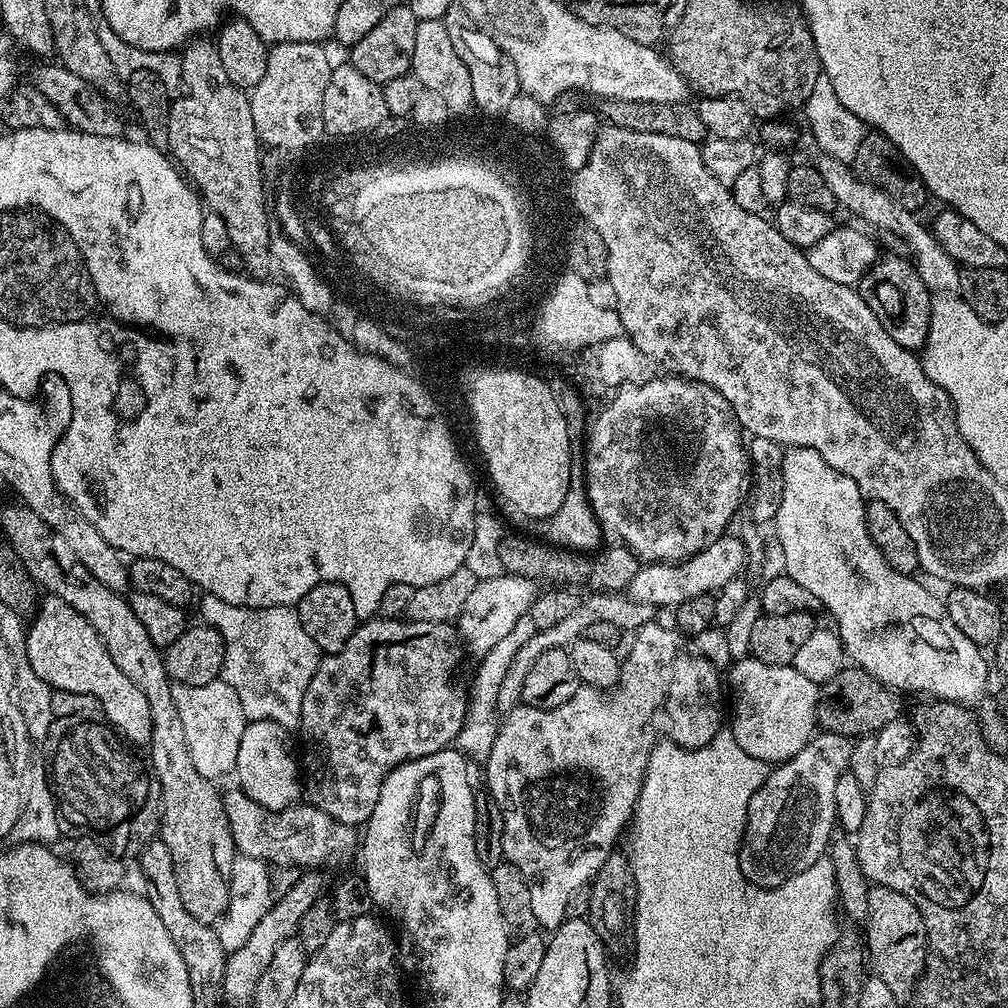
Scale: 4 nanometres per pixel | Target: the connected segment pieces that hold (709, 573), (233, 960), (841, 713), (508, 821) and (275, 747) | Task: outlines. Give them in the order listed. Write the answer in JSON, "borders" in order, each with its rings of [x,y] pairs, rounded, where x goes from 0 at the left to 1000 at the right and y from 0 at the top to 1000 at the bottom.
{"borders":[[[[719,530],[700,546],[688,550],[684,556],[674,558],[643,558],[640,559],[625,577],[622,590],[633,597],[641,597],[652,605],[670,604],[671,600],[681,597],[681,593],[692,593],[709,589],[720,577],[735,570],[740,563],[738,540],[733,531]]],[[[306,863],[301,866],[299,873],[294,873],[282,885],[282,890],[275,892],[271,896],[270,902],[252,919],[248,931],[235,944],[229,945],[222,953],[222,982],[220,985],[223,993],[231,992],[232,995],[238,996],[249,993],[252,986],[252,978],[256,978],[256,970],[260,970],[260,962],[268,958],[268,950],[272,950],[272,942],[280,938],[280,935],[291,932],[295,928],[295,921],[300,915],[300,909],[304,903],[308,902],[313,892],[320,890],[321,873],[317,870],[318,866],[313,863]]],[[[839,661],[823,677],[813,680],[813,691],[810,697],[810,717],[818,726],[852,732],[869,727],[879,716],[894,713],[897,702],[894,688],[880,683],[859,665]]],[[[648,617],[631,624],[627,639],[627,644],[617,655],[615,664],[615,678],[609,683],[596,685],[576,681],[571,686],[569,692],[565,696],[558,696],[558,700],[538,704],[537,702],[525,702],[523,700],[513,700],[503,707],[495,715],[490,732],[490,740],[486,744],[484,753],[479,759],[480,766],[484,769],[483,785],[488,787],[490,796],[494,796],[494,804],[498,804],[498,819],[500,820],[500,853],[503,856],[514,859],[526,879],[526,900],[530,903],[530,911],[537,922],[551,923],[560,916],[562,912],[562,895],[565,892],[565,887],[573,883],[573,879],[578,877],[586,878],[587,873],[593,867],[593,863],[612,844],[611,836],[615,833],[615,828],[620,828],[625,814],[631,805],[631,793],[635,790],[635,782],[639,778],[639,769],[643,753],[647,747],[649,731],[647,731],[647,709],[651,706],[654,698],[659,698],[664,694],[667,698],[675,698],[675,723],[669,727],[672,738],[679,742],[695,742],[700,740],[711,728],[716,725],[717,716],[720,714],[720,694],[714,688],[714,671],[712,663],[701,650],[693,651],[690,647],[683,644],[684,636],[670,622]]],[[[251,714],[244,720],[240,728],[240,740],[236,740],[236,756],[232,763],[232,770],[238,773],[237,785],[243,786],[256,800],[268,806],[278,806],[295,797],[300,790],[300,762],[296,757],[296,750],[286,743],[287,727],[278,718],[270,714]]]]}

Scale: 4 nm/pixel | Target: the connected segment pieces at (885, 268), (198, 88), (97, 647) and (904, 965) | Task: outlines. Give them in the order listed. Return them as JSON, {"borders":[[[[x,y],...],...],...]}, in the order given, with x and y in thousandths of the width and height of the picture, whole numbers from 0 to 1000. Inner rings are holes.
{"borders":[[[[877,254],[865,263],[851,281],[853,295],[867,308],[867,315],[875,319],[879,331],[891,339],[891,343],[906,347],[916,346],[921,334],[926,291],[911,276],[911,268],[904,257],[893,254]],[[897,257],[897,258],[896,258]]],[[[195,38],[189,41],[182,49],[179,60],[181,93],[171,99],[166,150],[181,168],[182,174],[192,184],[205,209],[217,212],[220,220],[224,220],[224,229],[228,232],[230,245],[236,248],[236,252],[240,252],[242,270],[251,276],[265,275],[266,265],[269,267],[272,262],[272,230],[271,227],[266,227],[268,208],[262,204],[262,173],[258,169],[260,144],[252,129],[252,113],[247,92],[228,81],[228,76],[220,65],[220,58],[216,58],[216,50],[209,39]]],[[[51,589],[45,590],[39,596],[26,626],[28,632],[24,640],[30,661],[38,673],[42,673],[46,678],[51,679],[53,684],[61,683],[62,685],[73,685],[77,688],[89,688],[101,696],[103,705],[103,714],[128,739],[151,737],[151,717],[149,716],[149,696],[145,696],[145,688],[113,661],[113,653],[105,645],[101,633],[62,593]]],[[[872,879],[861,882],[861,911],[859,914],[859,944],[868,967],[883,978],[889,991],[897,994],[906,987],[909,973],[917,963],[917,957],[923,947],[921,928],[915,915],[915,907],[899,887],[891,887],[891,883],[883,883]]]]}

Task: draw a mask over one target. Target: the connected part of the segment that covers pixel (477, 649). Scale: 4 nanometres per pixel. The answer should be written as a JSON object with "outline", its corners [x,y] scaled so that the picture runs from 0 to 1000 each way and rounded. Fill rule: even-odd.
{"outline":[[[484,571],[473,574],[470,586],[462,592],[458,600],[454,626],[456,634],[462,640],[463,646],[470,649],[469,652],[481,651],[490,641],[490,637],[498,637],[506,625],[510,625],[510,617],[514,617],[519,611],[525,610],[528,599],[534,590],[533,576],[523,575],[517,571]]]}

